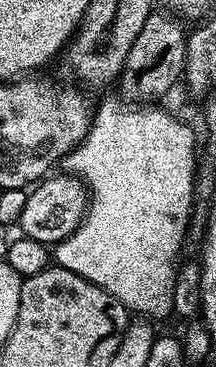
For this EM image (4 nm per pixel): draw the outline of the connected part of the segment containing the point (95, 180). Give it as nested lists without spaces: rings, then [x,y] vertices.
[[[121,98],[97,105],[88,134],[64,158],[65,171],[86,186],[86,217],[67,240],[52,248],[57,267],[88,278],[88,282],[108,290],[131,313],[155,321],[164,319],[174,308],[174,267],[182,243],[188,240],[196,175],[193,130],[158,107],[162,106],[139,106]]]

